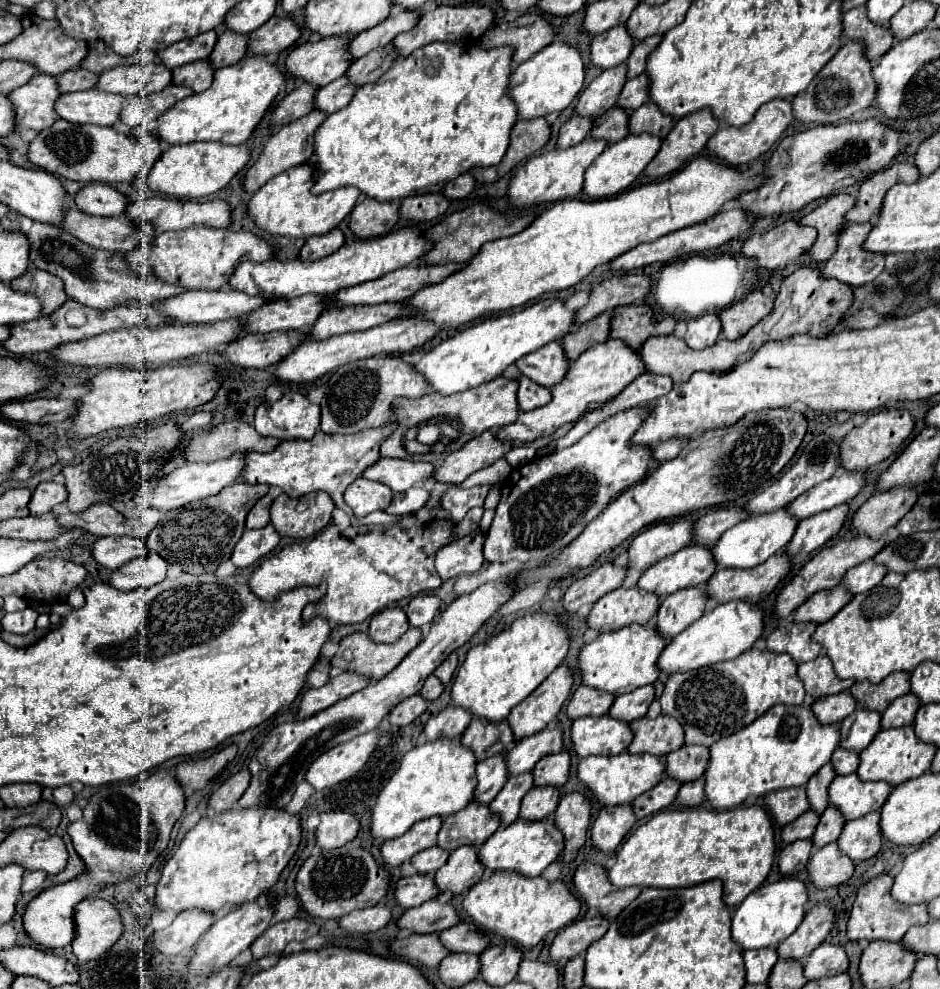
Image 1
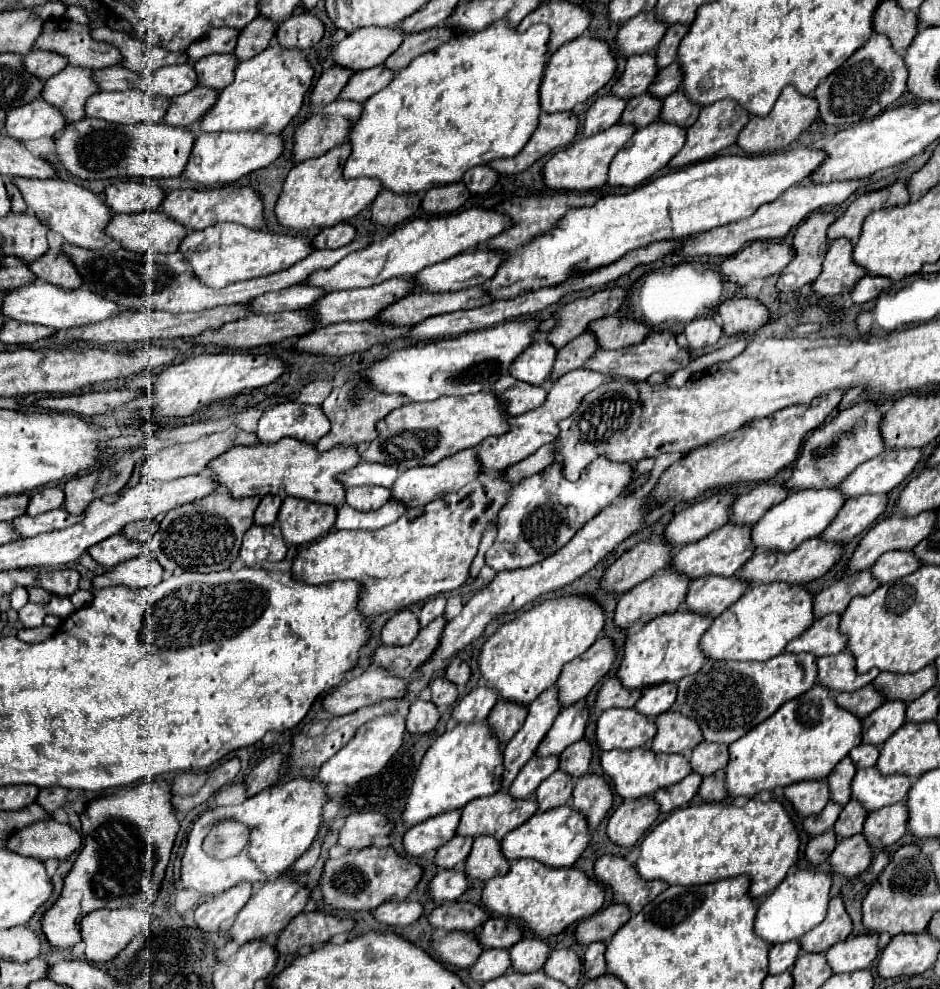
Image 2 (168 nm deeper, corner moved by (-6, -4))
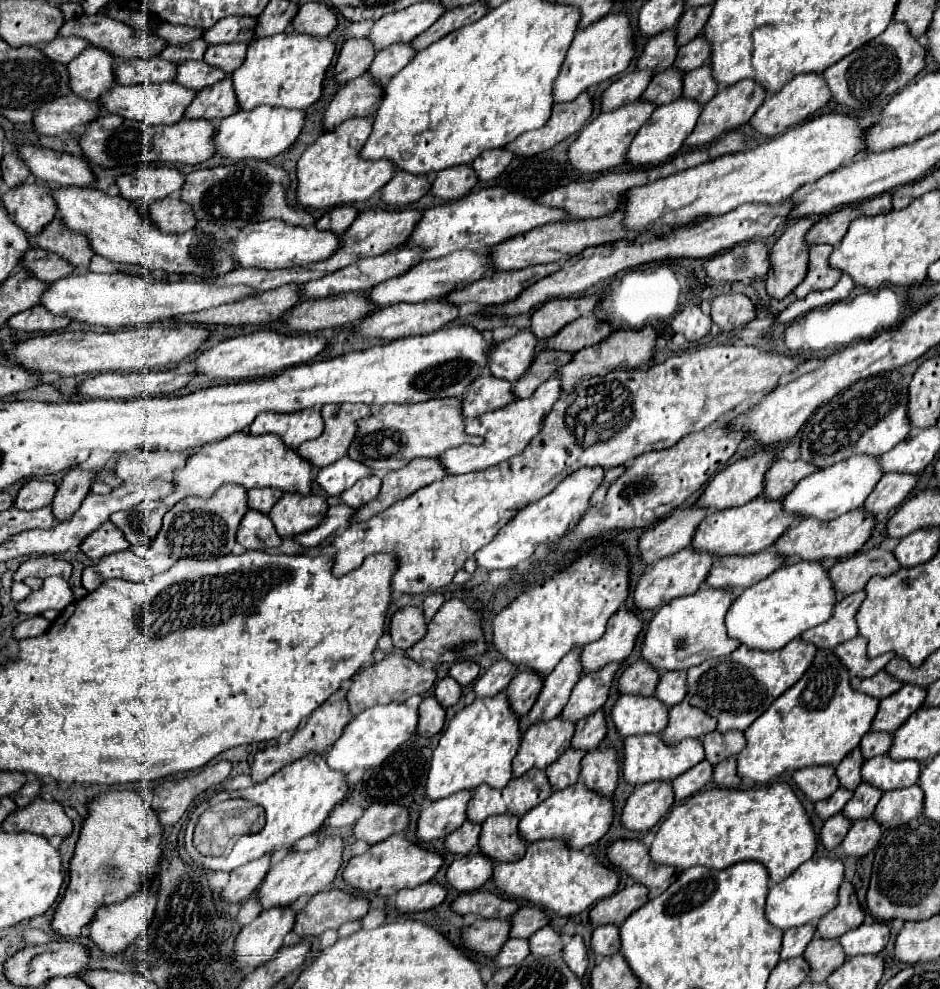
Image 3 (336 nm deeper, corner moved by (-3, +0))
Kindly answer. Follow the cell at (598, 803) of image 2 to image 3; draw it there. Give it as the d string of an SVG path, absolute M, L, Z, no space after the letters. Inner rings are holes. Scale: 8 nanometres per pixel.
M615 748L591 750L581 762L581 778L587 788L611 796L619 780L619 758Z

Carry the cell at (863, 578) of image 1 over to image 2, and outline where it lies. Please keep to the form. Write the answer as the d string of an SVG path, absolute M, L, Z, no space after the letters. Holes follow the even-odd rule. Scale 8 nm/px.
M892 550L892 552L886 552L882 558L878 558L874 562L870 572L880 584L886 584L886 582L898 580L898 578L902 578L906 574L912 574L918 568L920 568L920 564L918 564L918 560L914 560L910 556L910 552Z

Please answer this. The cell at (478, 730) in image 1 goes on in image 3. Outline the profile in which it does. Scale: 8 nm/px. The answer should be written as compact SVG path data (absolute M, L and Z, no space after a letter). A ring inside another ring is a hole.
M531 668L519 670L519 674L507 686L509 702L517 716L525 716L533 708L541 688L543 688L543 676L539 676Z

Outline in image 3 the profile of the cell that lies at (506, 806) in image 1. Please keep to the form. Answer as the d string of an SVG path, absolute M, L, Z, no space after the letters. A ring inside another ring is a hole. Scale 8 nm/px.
M555 720L549 722L535 722L527 728L521 748L513 758L513 776L519 778L531 768L545 770L553 764L569 746L575 732L575 724L569 720Z

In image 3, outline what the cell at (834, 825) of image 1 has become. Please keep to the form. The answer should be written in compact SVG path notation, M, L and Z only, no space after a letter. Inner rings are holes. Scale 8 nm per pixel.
M861 782L859 788L855 790L853 798L847 802L843 814L849 818L849 820L863 820L863 818L871 818L873 816L873 810L881 798L881 790L867 784L867 782Z

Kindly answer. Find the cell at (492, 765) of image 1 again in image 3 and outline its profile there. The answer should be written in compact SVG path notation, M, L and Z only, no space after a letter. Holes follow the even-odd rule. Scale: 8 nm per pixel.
M571 648L567 656L555 666L555 672L545 678L543 690L533 706L533 710L527 714L527 718L521 720L521 728L529 728L535 720L551 720L555 718L567 704L569 694L573 686L579 682L583 676L583 666L581 666L581 650L583 648Z

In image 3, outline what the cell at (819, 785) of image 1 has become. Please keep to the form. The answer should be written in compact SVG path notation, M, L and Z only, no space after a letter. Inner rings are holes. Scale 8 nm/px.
M855 748L851 750L843 762L837 766L837 776L839 776L839 782L841 786L849 788L849 790L855 790L861 782L861 766L863 766L863 756L861 756L861 750Z

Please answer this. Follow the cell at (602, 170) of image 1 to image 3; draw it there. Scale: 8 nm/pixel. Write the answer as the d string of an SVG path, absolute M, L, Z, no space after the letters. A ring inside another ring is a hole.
M683 96L657 108L657 112L647 120L647 124L633 138L631 148L627 152L627 162L631 162L633 166L657 166L657 164L663 164L665 160L669 160L683 146L685 138L695 128L701 110L703 110L703 106L699 102L695 104L695 100L683 98Z

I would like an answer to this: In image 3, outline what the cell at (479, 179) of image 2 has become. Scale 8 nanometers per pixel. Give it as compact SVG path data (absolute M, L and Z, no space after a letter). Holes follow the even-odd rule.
M495 148L491 152L483 152L483 156L479 156L479 160L473 162L473 168L479 176L479 180L493 180L497 178L513 160L513 152L505 150L505 148Z

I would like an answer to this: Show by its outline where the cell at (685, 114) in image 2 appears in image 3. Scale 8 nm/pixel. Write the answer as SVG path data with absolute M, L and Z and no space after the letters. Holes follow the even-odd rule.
M703 64L701 68L691 70L685 76L683 84L683 96L685 98L695 98L699 104L707 104L719 90L717 80L713 78L713 68L711 64Z

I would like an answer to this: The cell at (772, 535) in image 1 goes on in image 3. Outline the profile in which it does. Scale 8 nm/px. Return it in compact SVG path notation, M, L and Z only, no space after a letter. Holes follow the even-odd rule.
M851 456L847 460L841 460L839 464L833 464L829 468L821 468L815 474L803 478L793 492L789 492L783 500L787 512L795 512L803 518L813 516L819 520L833 520L835 516L841 516L843 512L857 510L863 506L867 496L873 492L877 482L883 476L883 468L879 464L877 456Z

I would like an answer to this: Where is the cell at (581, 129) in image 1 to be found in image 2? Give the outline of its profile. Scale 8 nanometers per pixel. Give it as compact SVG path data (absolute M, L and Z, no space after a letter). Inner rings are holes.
M616 96L598 98L586 112L582 134L594 136L596 132L602 132L602 130L614 126L618 122L618 116L622 114L624 106L626 106L626 102L622 98L616 98Z

